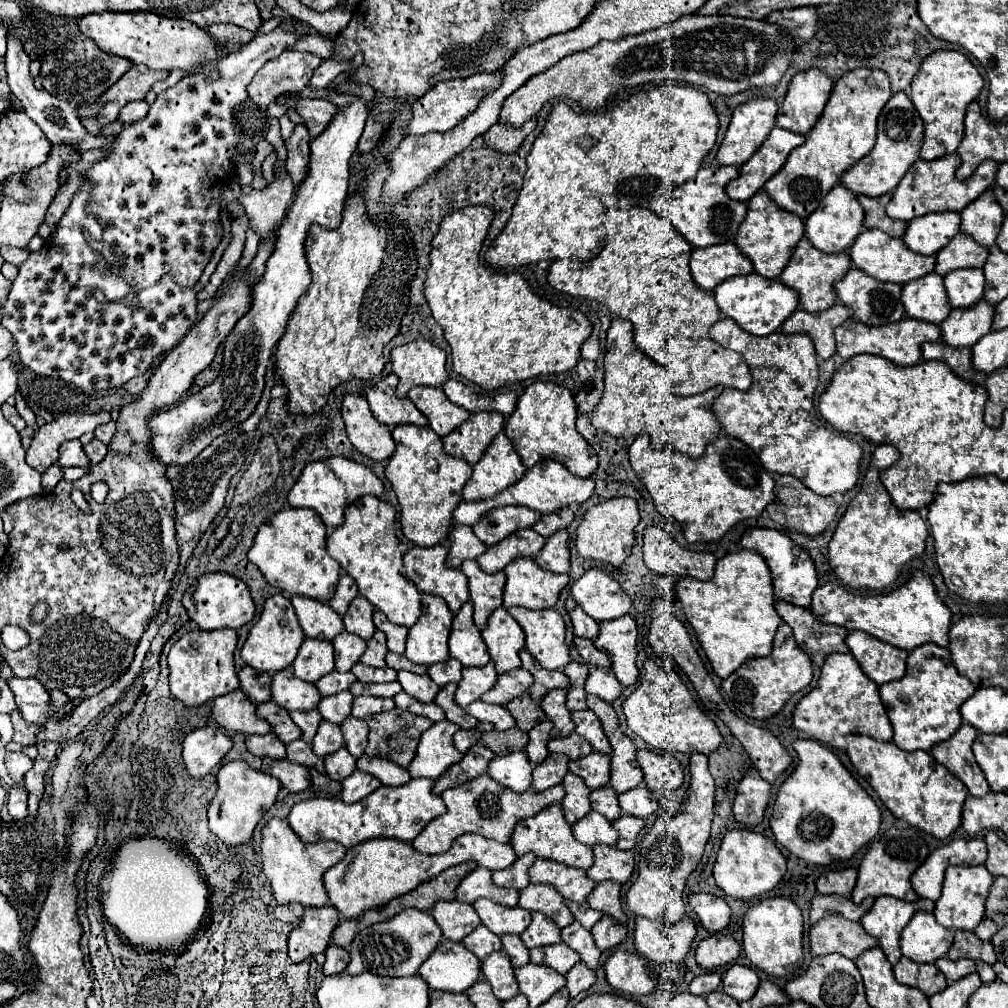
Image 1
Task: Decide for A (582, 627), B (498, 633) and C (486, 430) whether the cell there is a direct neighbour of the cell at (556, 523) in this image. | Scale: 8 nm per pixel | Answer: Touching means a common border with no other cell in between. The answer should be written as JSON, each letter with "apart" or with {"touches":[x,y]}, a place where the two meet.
{"A":"apart","B":"apart","C":"apart"}

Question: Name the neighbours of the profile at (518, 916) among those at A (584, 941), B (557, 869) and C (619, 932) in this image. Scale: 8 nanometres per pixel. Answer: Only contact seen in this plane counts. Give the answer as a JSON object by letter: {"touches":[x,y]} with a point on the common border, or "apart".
{"A":"apart","B":"apart","C":"apart"}

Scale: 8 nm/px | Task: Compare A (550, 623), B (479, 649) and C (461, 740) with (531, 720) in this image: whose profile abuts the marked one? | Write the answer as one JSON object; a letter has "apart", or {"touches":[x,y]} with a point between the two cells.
{"A":"apart","B":"apart","C":"apart"}

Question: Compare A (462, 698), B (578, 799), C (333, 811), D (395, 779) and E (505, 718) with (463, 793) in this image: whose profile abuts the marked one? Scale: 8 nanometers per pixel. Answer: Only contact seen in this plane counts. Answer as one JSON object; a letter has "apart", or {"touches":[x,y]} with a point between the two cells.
{"A":"apart","B":{"touches":[564,793]},"C":{"touches":[433,819]},"D":"apart","E":"apart"}

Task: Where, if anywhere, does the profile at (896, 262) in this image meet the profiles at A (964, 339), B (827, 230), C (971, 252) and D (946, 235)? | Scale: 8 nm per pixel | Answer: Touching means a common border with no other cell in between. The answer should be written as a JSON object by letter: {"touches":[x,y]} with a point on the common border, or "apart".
{"A":"apart","B":{"touches":[855,239]},"C":{"touches":[935,262]},"D":{"touches":[915,251]}}

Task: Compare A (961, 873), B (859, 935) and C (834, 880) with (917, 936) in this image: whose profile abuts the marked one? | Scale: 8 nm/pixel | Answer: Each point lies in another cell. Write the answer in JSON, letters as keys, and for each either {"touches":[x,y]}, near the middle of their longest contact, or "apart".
{"A":{"touches":[940,923]},"B":"apart","C":"apart"}

